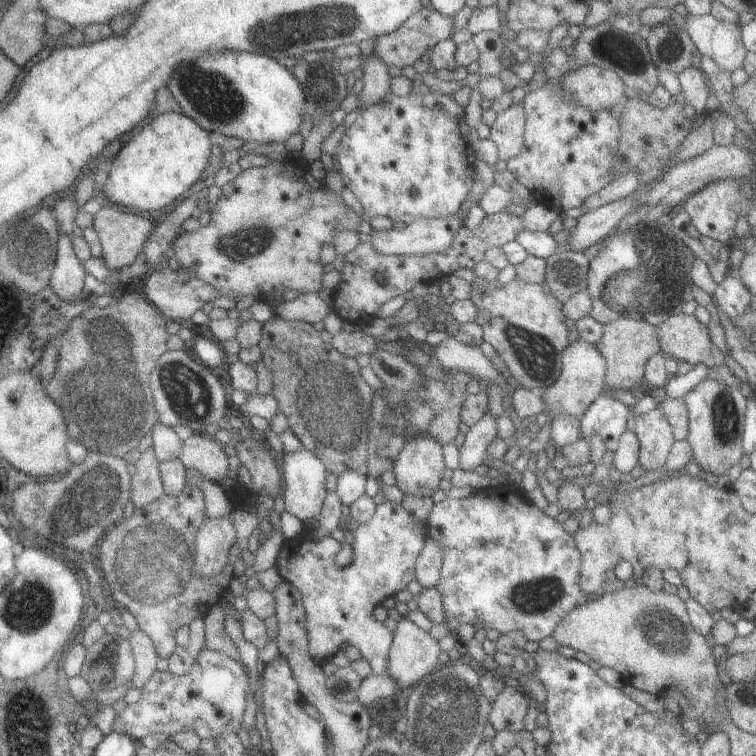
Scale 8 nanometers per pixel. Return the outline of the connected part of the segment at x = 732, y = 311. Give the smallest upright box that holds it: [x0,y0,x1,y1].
[712,267,750,319]

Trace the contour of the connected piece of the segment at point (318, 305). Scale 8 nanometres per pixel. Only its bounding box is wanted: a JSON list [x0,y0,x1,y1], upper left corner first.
[273,293,332,324]

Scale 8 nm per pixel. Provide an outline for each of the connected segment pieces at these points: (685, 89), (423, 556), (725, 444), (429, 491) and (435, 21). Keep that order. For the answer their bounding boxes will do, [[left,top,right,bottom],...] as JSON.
[[676,66,709,117],[414,535,443,588],[681,378,745,475],[393,434,442,497],[372,7,454,67]]

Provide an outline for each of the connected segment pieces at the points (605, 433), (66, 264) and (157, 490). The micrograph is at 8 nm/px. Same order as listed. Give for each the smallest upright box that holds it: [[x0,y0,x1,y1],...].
[[577,394,631,452],[48,233,84,303],[130,447,162,508]]

